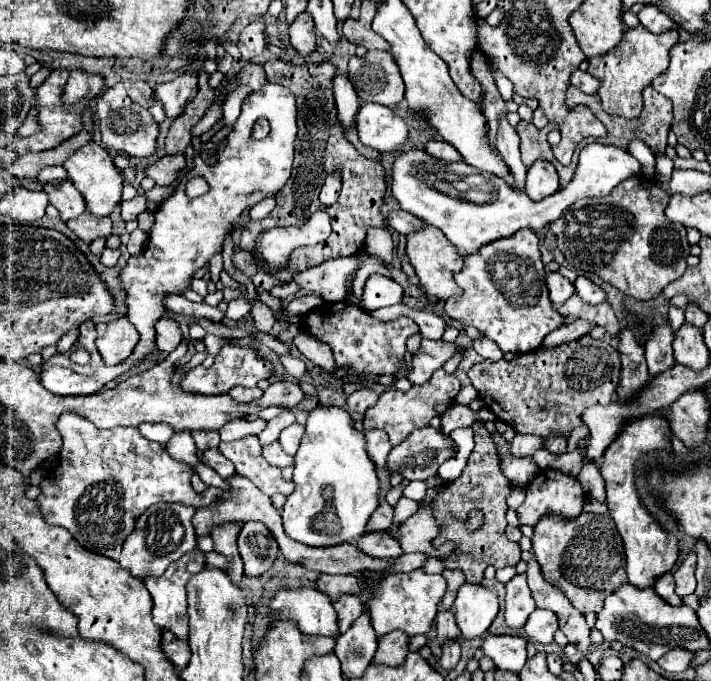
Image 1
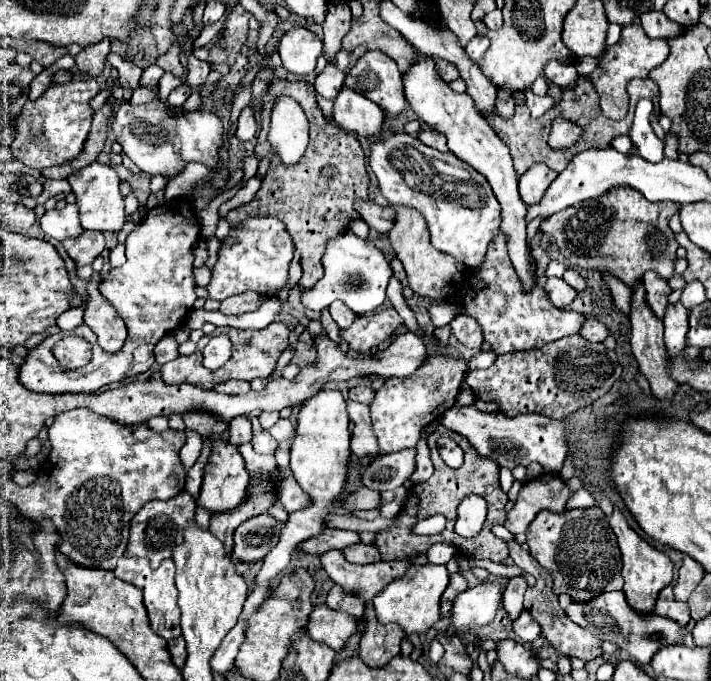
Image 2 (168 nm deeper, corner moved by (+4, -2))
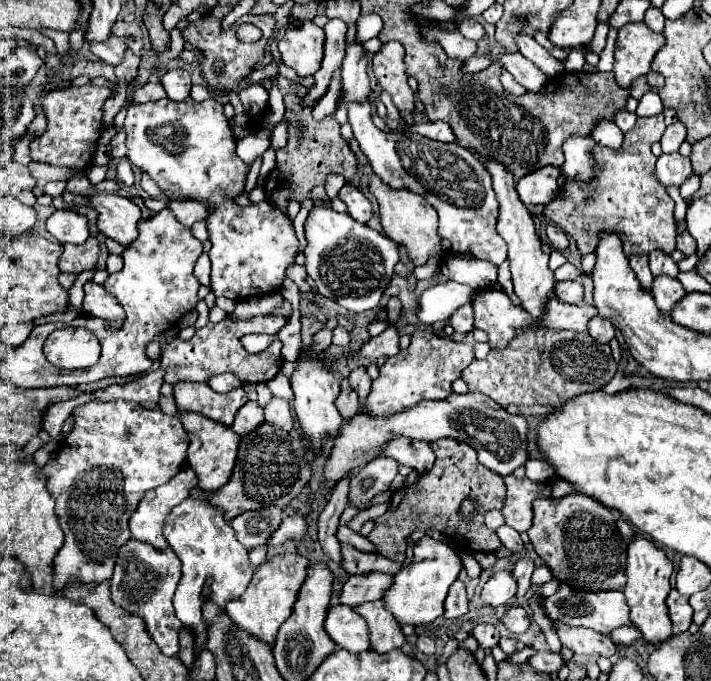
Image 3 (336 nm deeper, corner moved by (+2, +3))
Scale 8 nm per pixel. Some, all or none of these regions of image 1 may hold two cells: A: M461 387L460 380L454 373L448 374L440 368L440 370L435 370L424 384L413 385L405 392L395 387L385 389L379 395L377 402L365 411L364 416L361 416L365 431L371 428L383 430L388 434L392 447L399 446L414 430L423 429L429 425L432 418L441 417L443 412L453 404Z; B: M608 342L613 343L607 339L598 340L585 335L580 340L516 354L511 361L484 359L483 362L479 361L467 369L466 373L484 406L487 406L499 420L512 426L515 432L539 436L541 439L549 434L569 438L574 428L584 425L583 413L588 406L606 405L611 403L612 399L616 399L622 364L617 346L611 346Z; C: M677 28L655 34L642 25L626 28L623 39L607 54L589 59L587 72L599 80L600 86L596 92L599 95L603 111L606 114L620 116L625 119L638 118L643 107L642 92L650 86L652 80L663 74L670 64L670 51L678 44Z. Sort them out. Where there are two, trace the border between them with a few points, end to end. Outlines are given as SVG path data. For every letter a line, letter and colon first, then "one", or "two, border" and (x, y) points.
A: one
B: one
C: one

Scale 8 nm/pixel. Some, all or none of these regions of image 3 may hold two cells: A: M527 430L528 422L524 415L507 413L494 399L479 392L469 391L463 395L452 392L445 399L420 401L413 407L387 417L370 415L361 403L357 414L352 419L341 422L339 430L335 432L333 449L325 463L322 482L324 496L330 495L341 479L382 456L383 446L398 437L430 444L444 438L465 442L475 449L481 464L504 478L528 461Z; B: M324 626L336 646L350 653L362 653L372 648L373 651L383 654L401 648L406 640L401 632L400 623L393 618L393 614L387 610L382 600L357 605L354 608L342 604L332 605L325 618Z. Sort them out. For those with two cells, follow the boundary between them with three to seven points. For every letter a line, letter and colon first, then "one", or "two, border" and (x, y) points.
A: one
B: two, border (353, 610), (358, 612), (365, 621), (372, 647)

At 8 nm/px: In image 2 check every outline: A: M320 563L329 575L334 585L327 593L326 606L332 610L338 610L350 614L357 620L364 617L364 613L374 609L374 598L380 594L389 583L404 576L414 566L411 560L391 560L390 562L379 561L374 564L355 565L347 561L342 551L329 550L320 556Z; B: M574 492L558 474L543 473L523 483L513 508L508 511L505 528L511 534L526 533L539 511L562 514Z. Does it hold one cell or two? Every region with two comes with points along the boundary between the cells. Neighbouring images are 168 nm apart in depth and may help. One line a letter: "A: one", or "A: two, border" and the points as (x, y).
A: two, border (334, 585), (338, 584), (344, 590), (358, 596), (364, 603), (364, 612)
B: one

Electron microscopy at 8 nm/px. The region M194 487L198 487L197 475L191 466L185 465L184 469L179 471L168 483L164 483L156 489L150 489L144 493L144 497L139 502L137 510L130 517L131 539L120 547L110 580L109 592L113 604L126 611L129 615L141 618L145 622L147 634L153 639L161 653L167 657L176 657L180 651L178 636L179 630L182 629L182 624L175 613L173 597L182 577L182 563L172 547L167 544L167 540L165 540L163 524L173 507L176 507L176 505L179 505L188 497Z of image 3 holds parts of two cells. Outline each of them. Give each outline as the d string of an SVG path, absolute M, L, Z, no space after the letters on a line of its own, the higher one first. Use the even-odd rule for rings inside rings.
M185 465L168 483L146 491L130 517L131 538L147 542L157 549L167 547L164 521L173 507L188 497L194 487L198 487L197 475L191 466Z
M131 538L120 547L110 580L113 604L129 615L141 618L147 634L167 657L176 657L180 651L178 636L182 624L175 613L173 597L181 577L182 563L172 547L167 545L164 549L157 549L147 542Z

